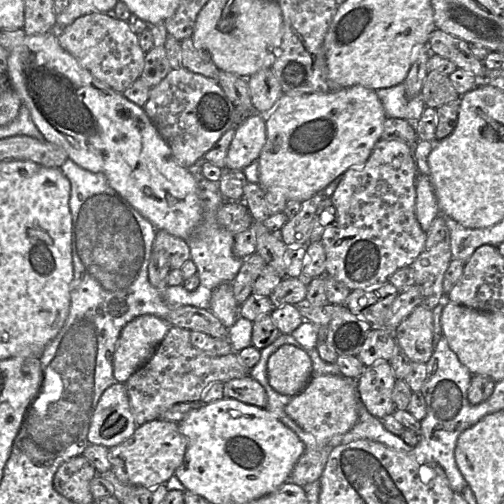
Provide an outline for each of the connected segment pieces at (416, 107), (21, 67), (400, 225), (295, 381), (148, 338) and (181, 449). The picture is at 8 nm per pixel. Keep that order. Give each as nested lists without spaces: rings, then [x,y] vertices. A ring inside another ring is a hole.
[[[404,83],[380,89],[376,93],[389,119],[406,119],[415,126],[426,108],[421,95],[407,97]]]
[[[52,31],[38,35],[26,35],[24,41],[20,45],[9,51],[7,60],[6,71],[10,84],[21,100],[22,105],[25,105],[28,108],[31,119],[40,131],[43,139],[62,148],[67,153],[68,158],[81,168],[93,173],[103,173],[106,176],[109,185],[126,199],[143,217],[149,220],[157,230],[164,230],[175,237],[188,240],[202,220],[202,204],[199,197],[199,186],[196,173],[177,163],[169,145],[161,137],[143,108],[126,99],[122,93],[112,90],[110,87],[94,78],[88,70],[81,67],[78,61],[60,46],[58,35],[59,34],[54,34]]]
[[[380,139],[363,165],[353,166],[344,173],[331,196],[336,217],[320,240],[326,253],[325,274],[343,283],[351,291],[371,289],[387,283],[394,272],[409,267],[424,249],[426,234],[415,213],[418,169],[413,147],[399,140]]]
[[[282,345],[267,361],[270,386],[279,394],[295,396],[312,378],[312,362],[303,348]]]
[[[153,315],[138,316],[121,330],[113,357],[113,376],[124,384],[153,355],[169,331],[169,324]]]
[[[163,419],[146,422],[137,425],[131,437],[109,449],[111,471],[122,483],[155,488],[174,475],[184,460],[186,448],[187,439],[180,432],[178,423]]]

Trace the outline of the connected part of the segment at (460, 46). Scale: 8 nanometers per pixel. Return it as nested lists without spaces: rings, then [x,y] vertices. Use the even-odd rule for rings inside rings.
[[[435,29],[430,34],[428,48],[431,54],[449,59],[457,68],[474,75],[478,80],[485,79],[487,69],[473,55],[466,41]]]

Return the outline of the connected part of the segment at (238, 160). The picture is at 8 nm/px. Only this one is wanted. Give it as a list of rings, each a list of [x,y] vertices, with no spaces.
[[[259,113],[251,114],[235,129],[235,136],[226,157],[226,169],[243,170],[257,161],[266,142],[265,120]]]

